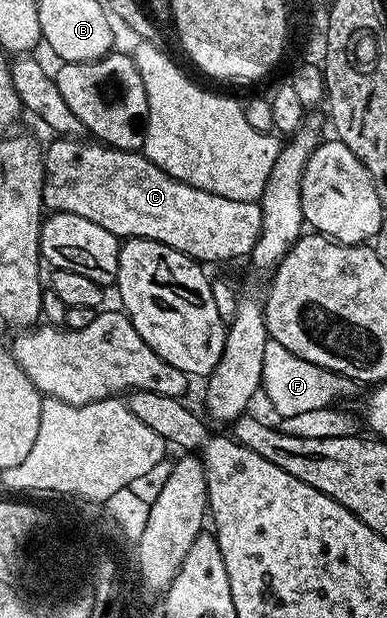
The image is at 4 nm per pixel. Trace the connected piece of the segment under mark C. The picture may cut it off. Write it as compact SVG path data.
M53 139L49 149L44 150L43 160L45 162L45 186L43 187L44 208L55 213L70 213L71 215L83 215L94 219L103 219L103 224L107 231L114 233L119 239L130 237L142 237L163 243L183 255L192 257L198 263L205 261L233 261L236 257L248 258L253 252L255 243L261 234L261 207L257 201L240 201L239 199L227 199L223 195L215 195L211 191L203 191L199 187L191 187L179 179L172 177L167 171L163 171L154 161L149 160L144 152L129 152L127 150L117 150L102 143L92 143L88 145L85 139Z

